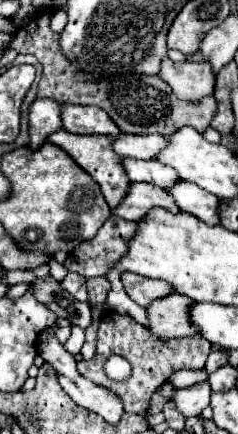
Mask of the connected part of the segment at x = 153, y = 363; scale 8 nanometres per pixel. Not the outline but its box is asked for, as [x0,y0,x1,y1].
[77,311,211,415]

